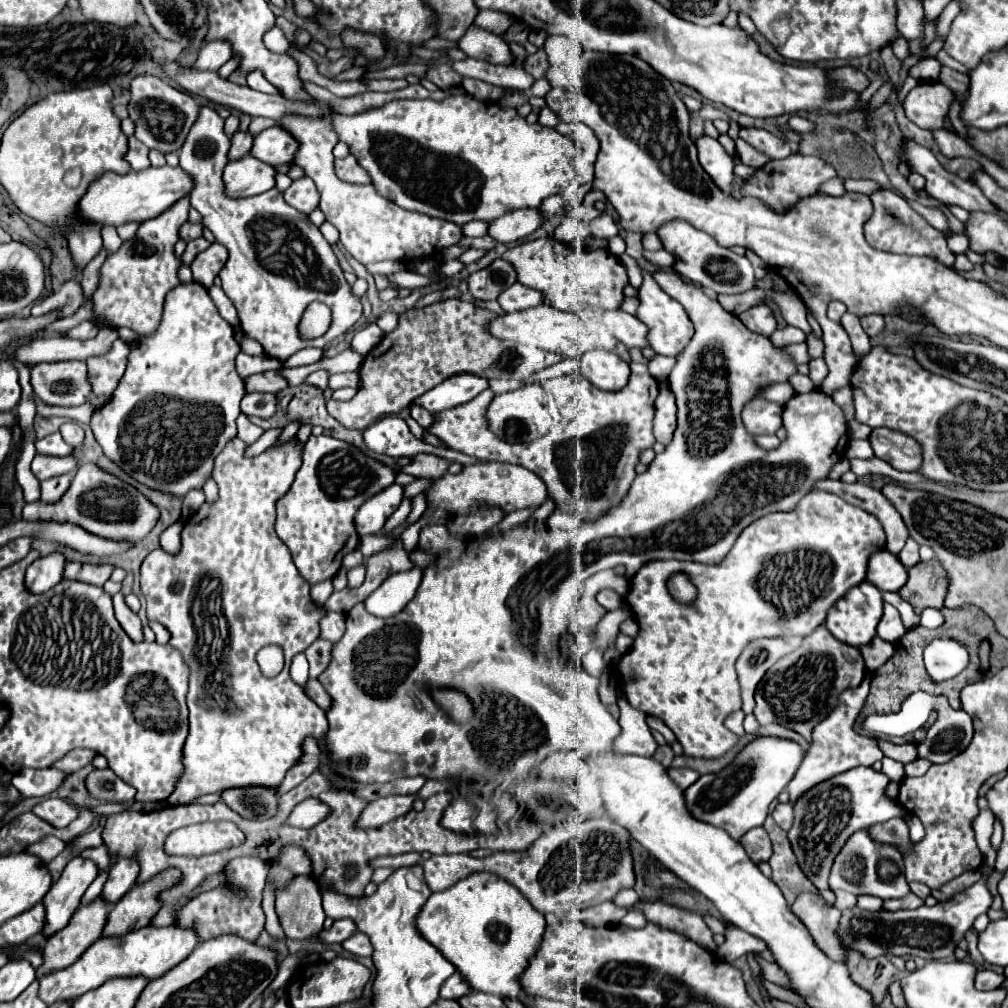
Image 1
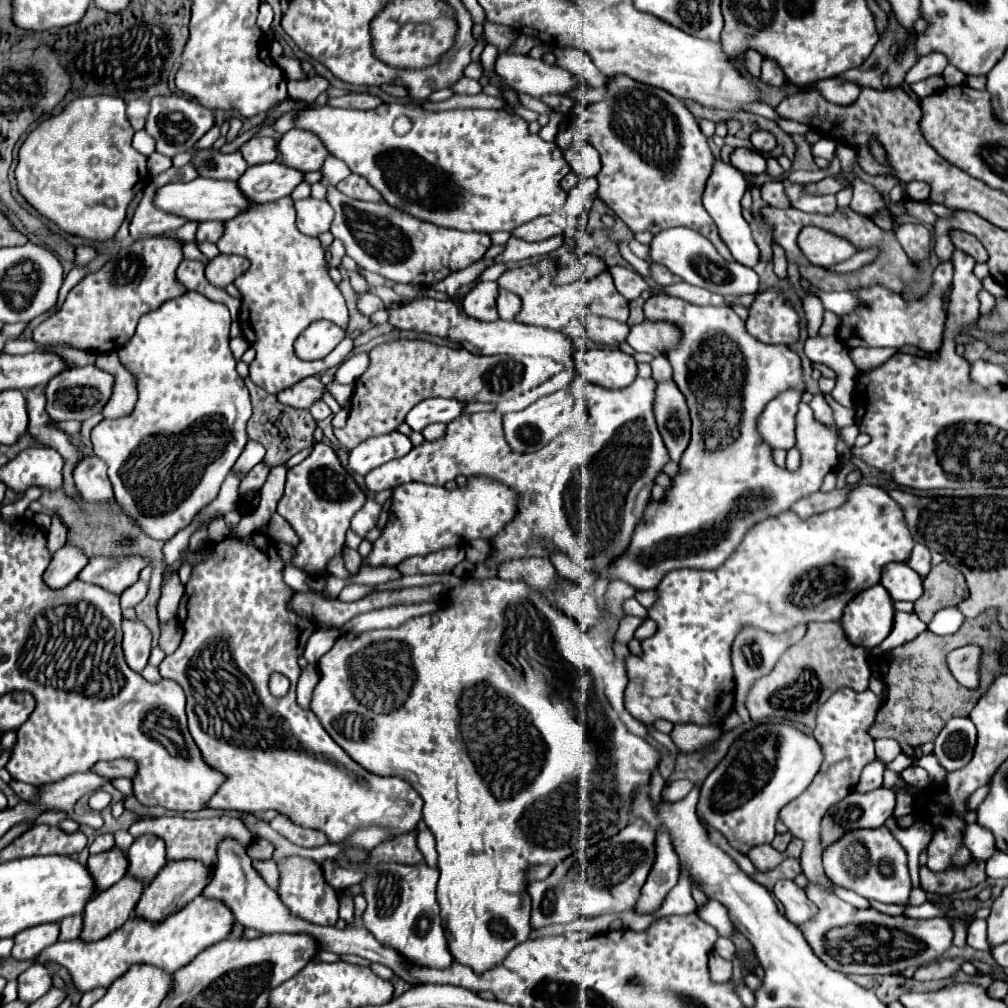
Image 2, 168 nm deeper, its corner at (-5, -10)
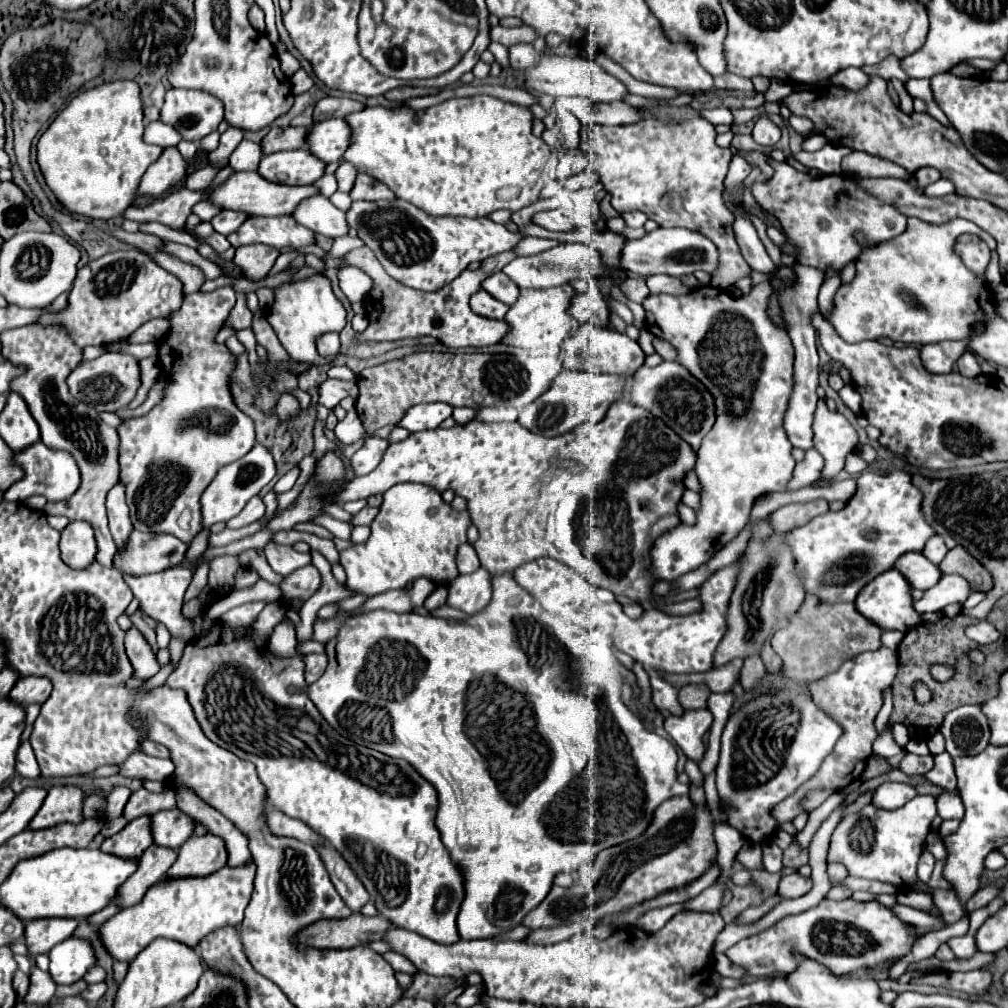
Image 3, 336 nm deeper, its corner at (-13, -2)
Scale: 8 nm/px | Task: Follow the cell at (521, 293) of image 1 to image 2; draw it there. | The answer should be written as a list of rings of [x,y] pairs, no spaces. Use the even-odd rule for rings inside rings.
[[[499,289],[499,297],[497,297],[497,309],[499,309],[499,317],[511,321],[513,317],[517,317],[517,313],[521,311],[521,299],[505,289]]]

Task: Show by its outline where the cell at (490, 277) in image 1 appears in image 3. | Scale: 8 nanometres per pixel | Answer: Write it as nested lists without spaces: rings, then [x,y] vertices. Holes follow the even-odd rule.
[[[477,291],[471,297],[471,309],[473,309],[473,313],[477,313],[481,317],[487,317],[487,319],[503,319],[509,307],[505,303],[489,297],[489,293]]]

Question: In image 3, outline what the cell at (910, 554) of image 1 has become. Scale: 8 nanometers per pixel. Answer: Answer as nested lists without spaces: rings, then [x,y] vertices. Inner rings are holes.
[[[933,535],[927,541],[923,553],[925,553],[925,557],[929,557],[929,561],[933,561],[935,565],[939,565],[943,561],[943,557],[947,555],[947,547],[945,547],[945,543],[943,543],[943,539],[939,535]]]

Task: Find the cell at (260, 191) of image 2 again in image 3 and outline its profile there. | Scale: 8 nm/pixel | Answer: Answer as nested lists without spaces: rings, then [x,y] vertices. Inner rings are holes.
[[[299,149],[263,155],[259,173],[273,183],[313,185],[319,177],[323,177],[325,167],[327,165],[309,153],[309,149]]]

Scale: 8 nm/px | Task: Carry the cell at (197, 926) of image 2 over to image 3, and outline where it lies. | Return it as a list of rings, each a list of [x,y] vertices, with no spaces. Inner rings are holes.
[[[253,861],[239,867],[223,867],[205,877],[165,877],[145,893],[141,903],[121,909],[115,917],[105,921],[101,925],[101,939],[115,961],[133,961],[135,955],[157,937],[197,947],[197,941],[201,941],[205,933],[243,921],[245,905],[253,893],[253,879]]]

